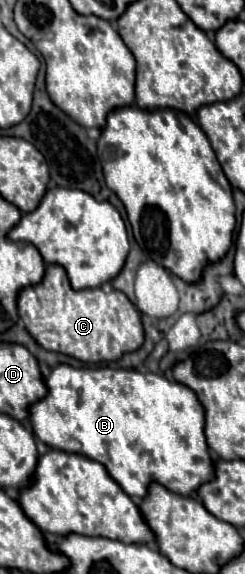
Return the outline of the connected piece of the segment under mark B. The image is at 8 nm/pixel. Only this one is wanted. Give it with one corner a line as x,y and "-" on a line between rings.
70,365
54,367
46,379
46,387
48,395
30,409
32,431
52,449
78,453
102,463
130,497
144,499
152,481
188,497
214,477
214,461
204,437
204,407
190,387
172,383
156,373
140,373
134,369
110,371
110,367
84,367
76,371

